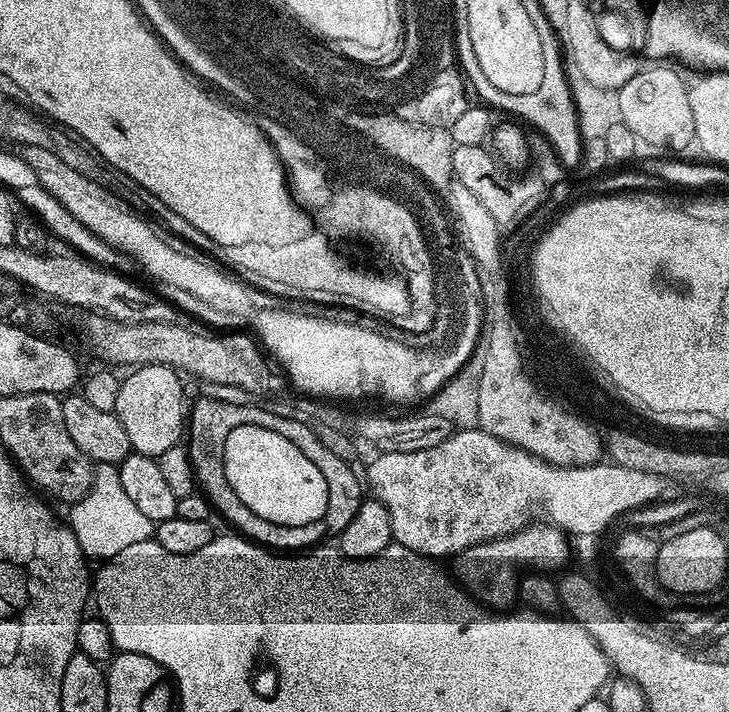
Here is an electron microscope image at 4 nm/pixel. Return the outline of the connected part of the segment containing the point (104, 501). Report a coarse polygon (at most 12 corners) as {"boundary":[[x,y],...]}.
{"boundary":[[114,464],[95,465],[66,523],[96,562],[154,536]]}

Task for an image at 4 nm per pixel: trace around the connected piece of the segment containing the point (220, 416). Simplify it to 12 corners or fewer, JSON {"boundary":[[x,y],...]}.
{"boundary":[[197,397],[186,447],[197,487],[213,511],[253,544],[268,540],[225,478],[227,435],[254,402]]}

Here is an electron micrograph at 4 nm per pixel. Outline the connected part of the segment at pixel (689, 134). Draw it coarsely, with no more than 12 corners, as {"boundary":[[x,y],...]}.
{"boundary":[[641,67],[616,93],[619,119],[645,145],[693,147],[689,85]]}

